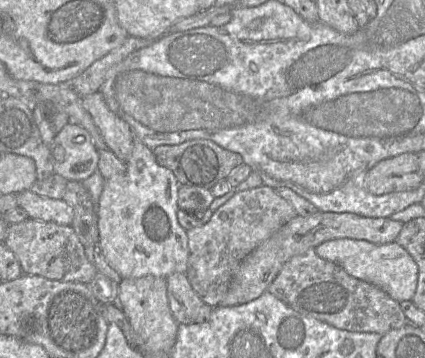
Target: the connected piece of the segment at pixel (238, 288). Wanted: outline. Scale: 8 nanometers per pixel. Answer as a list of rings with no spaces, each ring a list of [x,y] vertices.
[[[317,212],[309,216],[297,215],[266,241],[256,247],[239,265],[220,306],[248,303],[267,291],[283,265],[292,257],[305,254],[319,244],[340,238],[365,240],[374,244],[395,242],[404,223],[390,217],[365,217],[350,212]]]

